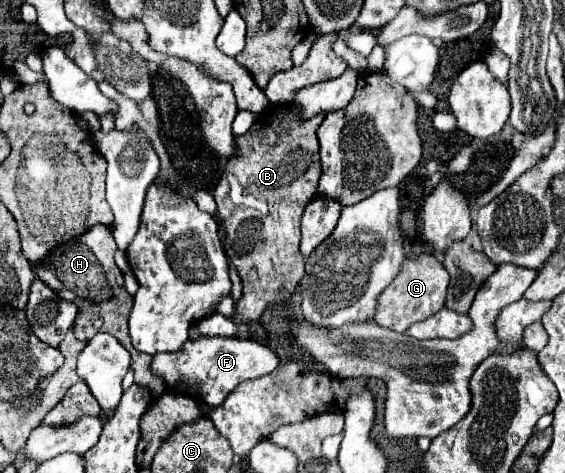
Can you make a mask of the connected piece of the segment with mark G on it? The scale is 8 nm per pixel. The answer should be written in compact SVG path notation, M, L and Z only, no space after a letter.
M420 254L416 258L406 258L400 274L392 280L392 284L378 296L374 322L378 326L390 328L394 332L406 332L412 324L426 320L444 308L448 288L448 272L442 262L432 254Z

